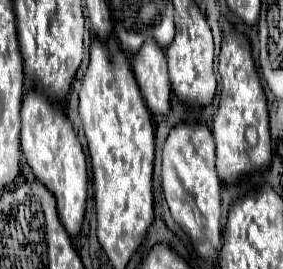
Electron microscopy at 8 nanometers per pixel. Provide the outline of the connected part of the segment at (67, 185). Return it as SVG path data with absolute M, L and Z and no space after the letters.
M29 91L23 99L21 107L21 151L31 167L35 179L43 183L57 199L59 219L69 233L75 237L81 229L85 215L85 199L87 199L87 161L83 147L73 131L73 125L65 117L65 113L51 105L43 93Z

